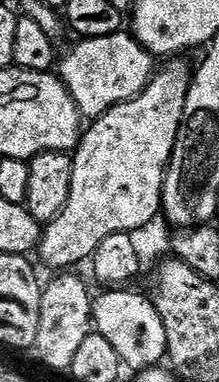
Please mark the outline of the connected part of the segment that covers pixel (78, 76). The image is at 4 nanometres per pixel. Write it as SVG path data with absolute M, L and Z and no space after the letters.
M121 29L110 37L94 37L93 39L76 41L76 44L65 55L63 52L62 58L59 60L58 78L64 83L64 87L70 93L72 100L76 102L81 116L85 120L91 121L105 115L114 105L125 103L134 98L135 95L142 94L154 74L152 63L154 63L154 56L139 43L135 35Z

